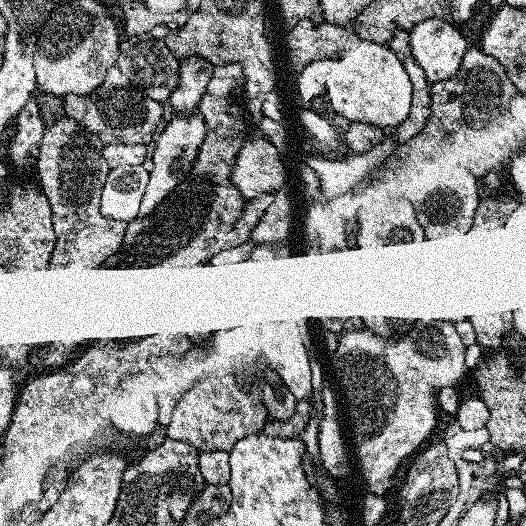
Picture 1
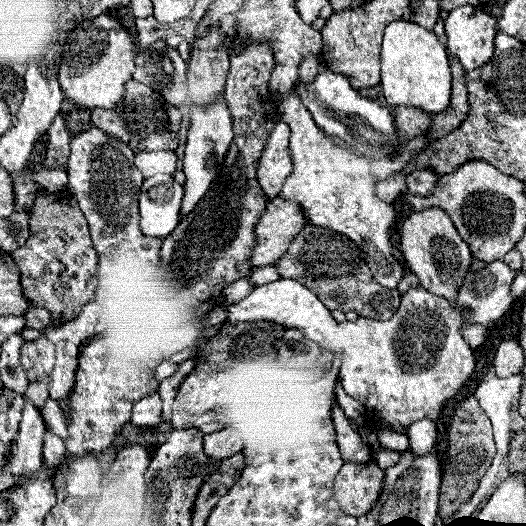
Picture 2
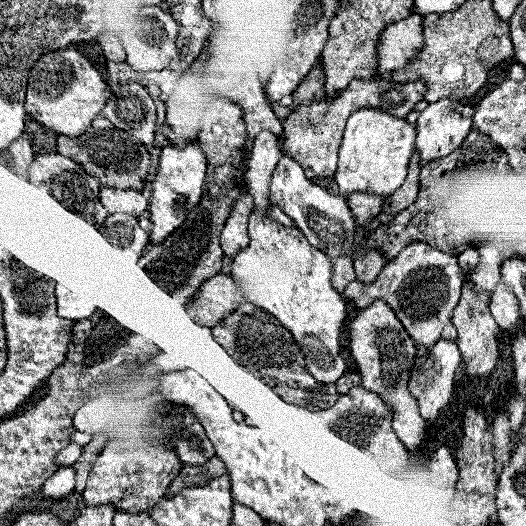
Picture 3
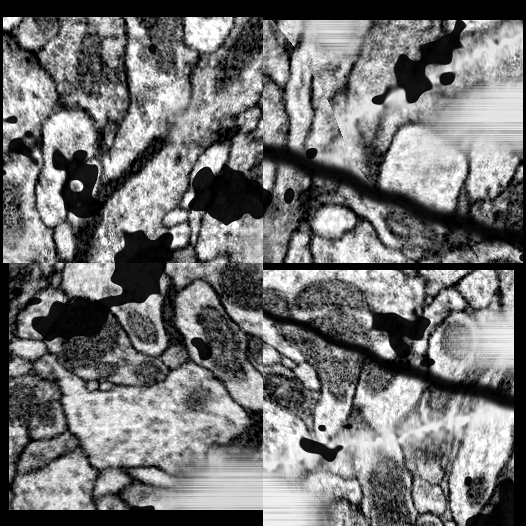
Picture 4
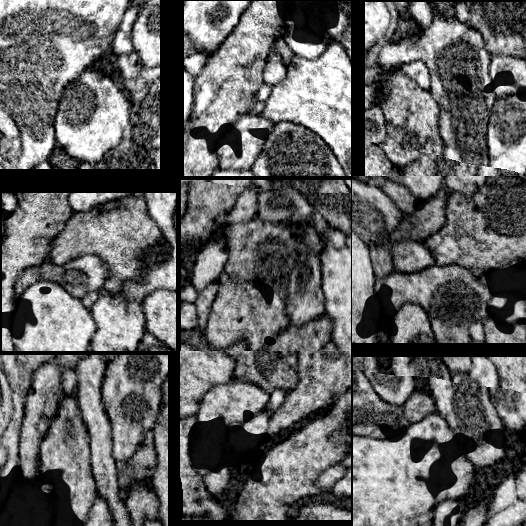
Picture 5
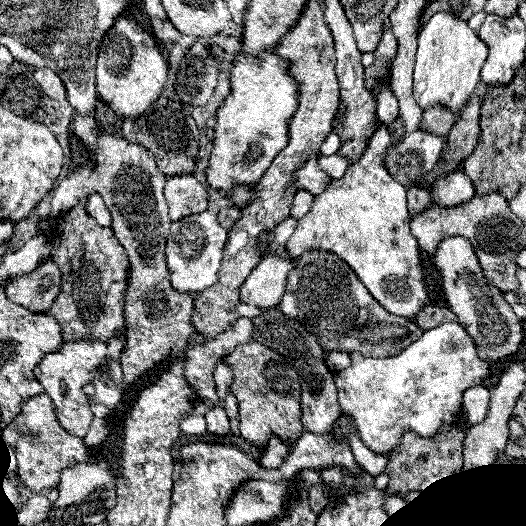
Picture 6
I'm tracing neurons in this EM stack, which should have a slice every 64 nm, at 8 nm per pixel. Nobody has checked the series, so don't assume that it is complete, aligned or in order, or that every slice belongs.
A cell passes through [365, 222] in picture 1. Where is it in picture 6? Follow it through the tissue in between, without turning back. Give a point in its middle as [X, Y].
[481, 307]

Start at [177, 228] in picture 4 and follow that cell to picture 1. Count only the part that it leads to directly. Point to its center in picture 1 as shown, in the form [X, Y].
[135, 418]

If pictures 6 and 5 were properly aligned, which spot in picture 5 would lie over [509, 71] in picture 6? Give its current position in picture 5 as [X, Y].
[471, 190]

